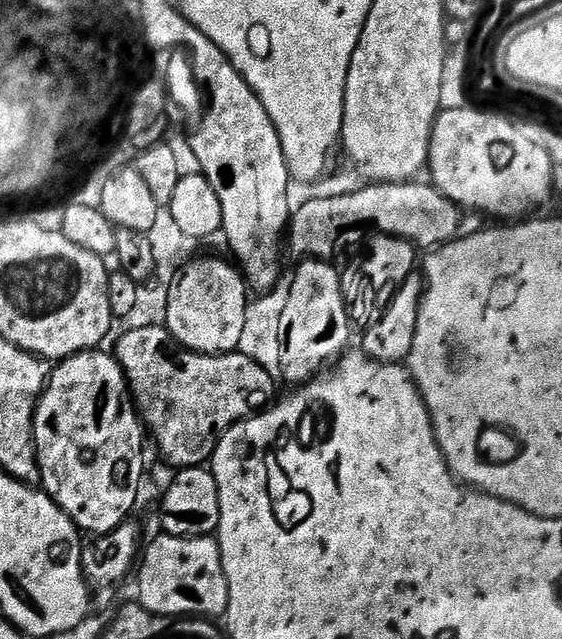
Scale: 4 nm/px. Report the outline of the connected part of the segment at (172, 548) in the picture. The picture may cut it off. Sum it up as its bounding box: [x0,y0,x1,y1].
[137,533,229,619]

